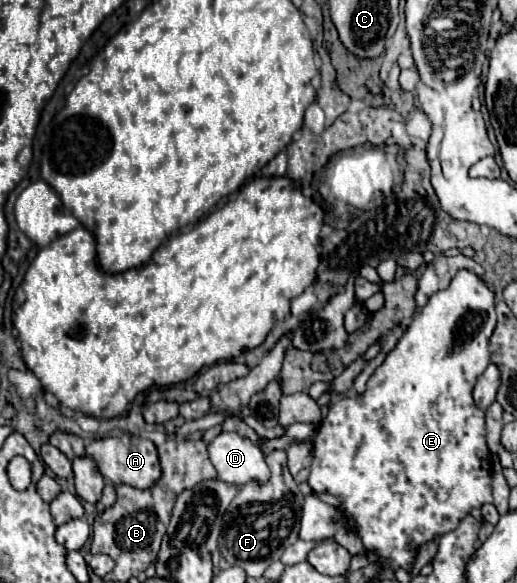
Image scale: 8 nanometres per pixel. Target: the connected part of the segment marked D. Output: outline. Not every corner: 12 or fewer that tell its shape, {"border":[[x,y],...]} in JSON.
{"border":[[237,432],[209,442],[219,480],[243,486],[271,476],[263,452]]}

